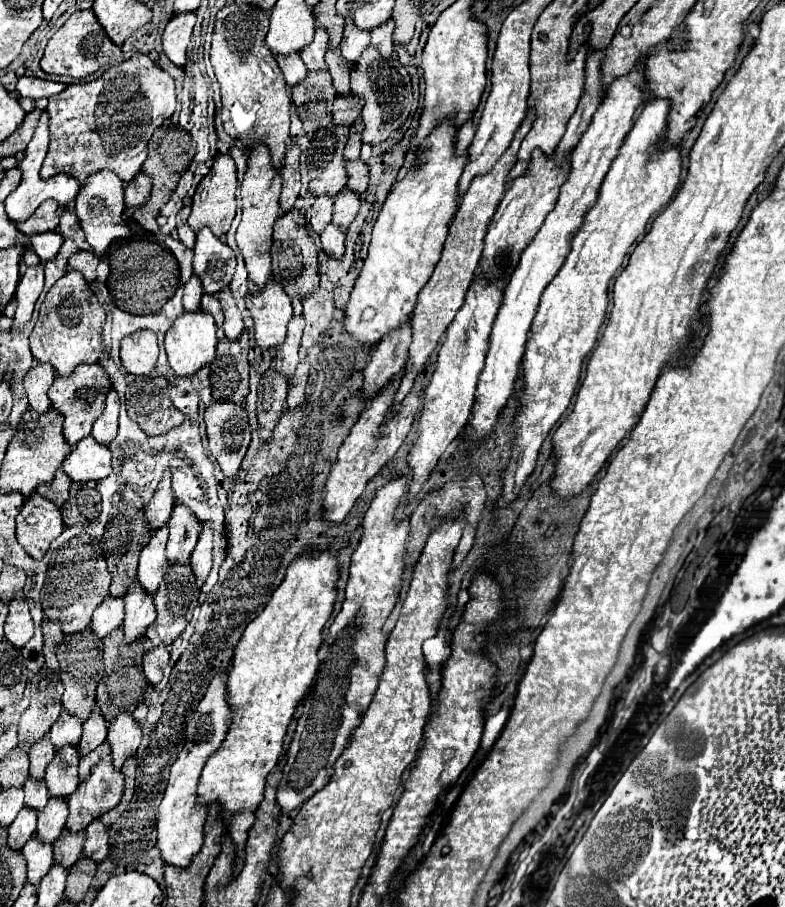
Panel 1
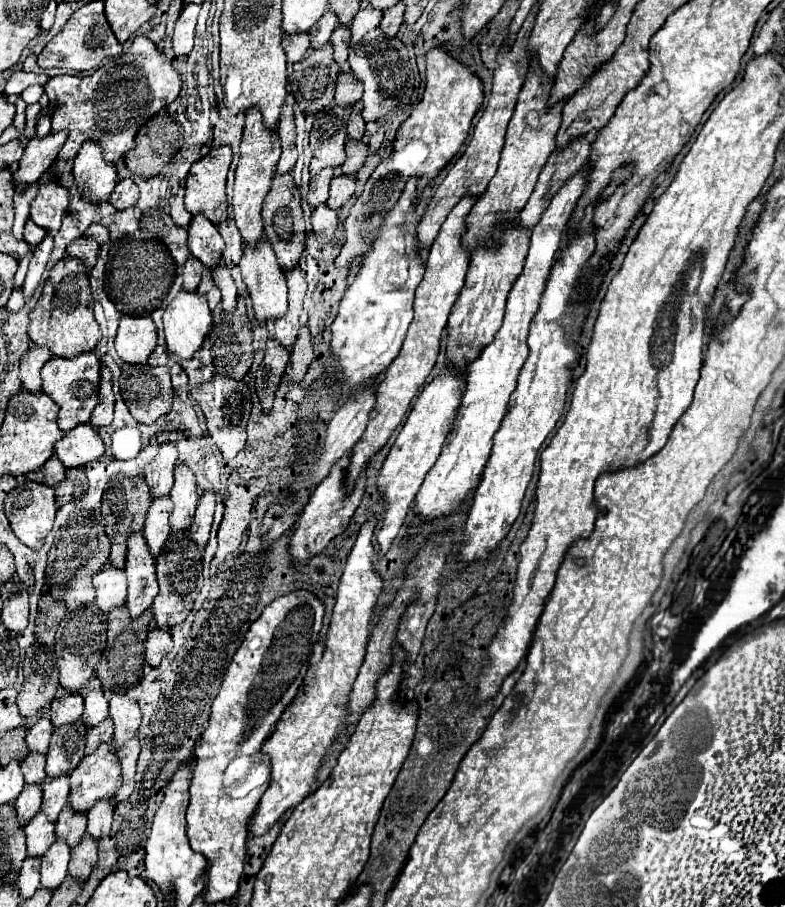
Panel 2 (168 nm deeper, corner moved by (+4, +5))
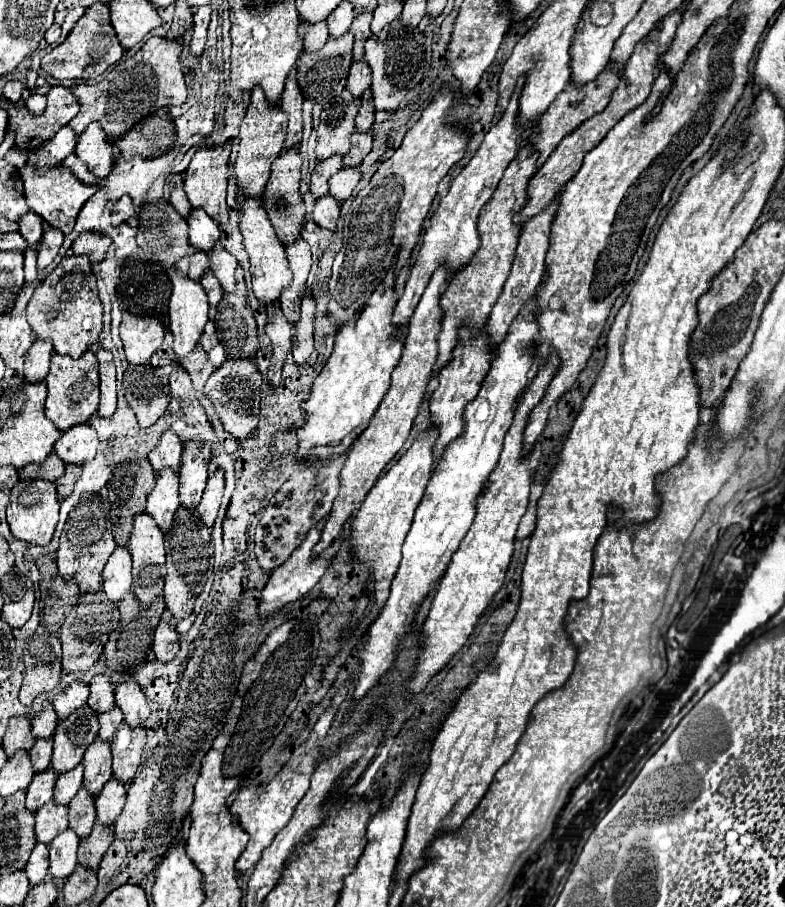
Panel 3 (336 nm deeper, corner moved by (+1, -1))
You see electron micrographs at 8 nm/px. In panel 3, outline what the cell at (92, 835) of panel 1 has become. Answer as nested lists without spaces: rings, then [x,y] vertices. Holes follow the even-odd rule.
[[[115,778],[107,782],[107,786],[101,790],[101,794],[95,800],[95,808],[97,808],[97,820],[101,824],[113,826],[117,816],[123,810],[125,804],[125,788],[121,782],[117,782]]]

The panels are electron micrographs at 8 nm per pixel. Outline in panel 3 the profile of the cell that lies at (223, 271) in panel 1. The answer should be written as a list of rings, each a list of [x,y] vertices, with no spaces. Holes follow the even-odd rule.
[[[193,210],[187,218],[187,224],[189,224],[189,242],[195,250],[209,252],[209,248],[217,246],[221,232],[219,226],[207,216],[207,212]]]

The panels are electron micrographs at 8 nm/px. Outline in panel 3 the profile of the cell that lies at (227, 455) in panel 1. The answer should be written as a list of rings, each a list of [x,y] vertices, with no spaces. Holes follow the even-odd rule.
[[[225,360],[225,364],[209,376],[209,380],[203,388],[203,394],[215,406],[215,412],[223,424],[223,430],[227,430],[235,440],[247,438],[259,422],[259,396],[261,396],[259,386],[261,386],[261,374],[259,374],[255,362]]]

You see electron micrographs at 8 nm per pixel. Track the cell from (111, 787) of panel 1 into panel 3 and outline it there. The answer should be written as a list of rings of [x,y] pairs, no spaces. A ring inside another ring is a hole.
[[[95,740],[85,756],[83,756],[83,766],[85,766],[85,776],[83,776],[83,786],[93,794],[93,798],[99,796],[107,780],[111,780],[111,748],[109,742]]]

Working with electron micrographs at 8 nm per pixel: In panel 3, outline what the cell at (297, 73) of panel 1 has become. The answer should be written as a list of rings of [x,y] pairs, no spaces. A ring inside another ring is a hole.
[[[319,22],[319,24],[299,24],[299,38],[303,40],[303,50],[305,52],[317,52],[319,48],[323,48],[323,44],[327,42],[329,34],[327,34],[327,24]]]

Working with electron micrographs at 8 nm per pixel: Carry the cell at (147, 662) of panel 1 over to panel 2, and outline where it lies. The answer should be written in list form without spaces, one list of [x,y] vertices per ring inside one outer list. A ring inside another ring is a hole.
[[[166,628],[150,630],[148,640],[146,640],[146,662],[156,668],[156,666],[160,666],[162,658],[168,656],[170,650],[172,650],[170,632]]]

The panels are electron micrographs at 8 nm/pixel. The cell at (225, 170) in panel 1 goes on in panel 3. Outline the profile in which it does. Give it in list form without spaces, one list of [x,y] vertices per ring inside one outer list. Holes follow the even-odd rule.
[[[221,144],[221,146],[213,146],[213,148],[201,148],[193,156],[189,168],[185,170],[185,194],[187,194],[189,202],[191,202],[191,206],[205,210],[217,224],[225,224],[227,218],[229,218],[227,216],[229,208],[225,204],[229,154],[231,154],[231,146],[229,144]]]

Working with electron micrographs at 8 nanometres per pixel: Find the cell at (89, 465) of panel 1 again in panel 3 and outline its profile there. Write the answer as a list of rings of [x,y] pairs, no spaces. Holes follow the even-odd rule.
[[[77,424],[55,442],[55,454],[65,464],[87,464],[95,458],[99,446],[97,432],[89,424]]]

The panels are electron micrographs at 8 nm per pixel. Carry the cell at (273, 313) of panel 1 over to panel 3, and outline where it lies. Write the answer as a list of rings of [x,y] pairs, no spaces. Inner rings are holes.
[[[243,200],[239,208],[239,228],[243,234],[243,244],[251,262],[253,276],[253,292],[261,304],[275,304],[287,284],[291,284],[291,270],[287,266],[285,248],[281,246],[275,230],[267,218],[267,212],[259,200]]]

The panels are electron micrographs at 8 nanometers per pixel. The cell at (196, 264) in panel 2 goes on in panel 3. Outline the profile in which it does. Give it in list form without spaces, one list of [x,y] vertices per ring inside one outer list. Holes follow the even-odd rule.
[[[193,250],[191,256],[189,256],[189,278],[199,282],[205,274],[209,272],[209,260],[207,260],[207,254],[199,252],[199,250]]]

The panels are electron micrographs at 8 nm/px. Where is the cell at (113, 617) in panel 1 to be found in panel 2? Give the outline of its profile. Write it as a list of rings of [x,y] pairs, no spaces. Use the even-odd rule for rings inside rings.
[[[112,564],[104,566],[94,574],[94,588],[96,588],[96,602],[104,614],[110,612],[114,606],[122,606],[126,602],[126,574]]]

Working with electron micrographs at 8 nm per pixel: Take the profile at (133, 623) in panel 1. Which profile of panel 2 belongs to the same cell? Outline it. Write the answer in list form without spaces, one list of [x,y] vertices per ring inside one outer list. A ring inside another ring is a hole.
[[[134,532],[128,538],[128,556],[126,556],[126,574],[128,574],[128,600],[126,606],[132,618],[138,618],[148,610],[158,594],[156,584],[156,564],[154,556],[146,544],[142,532]]]

